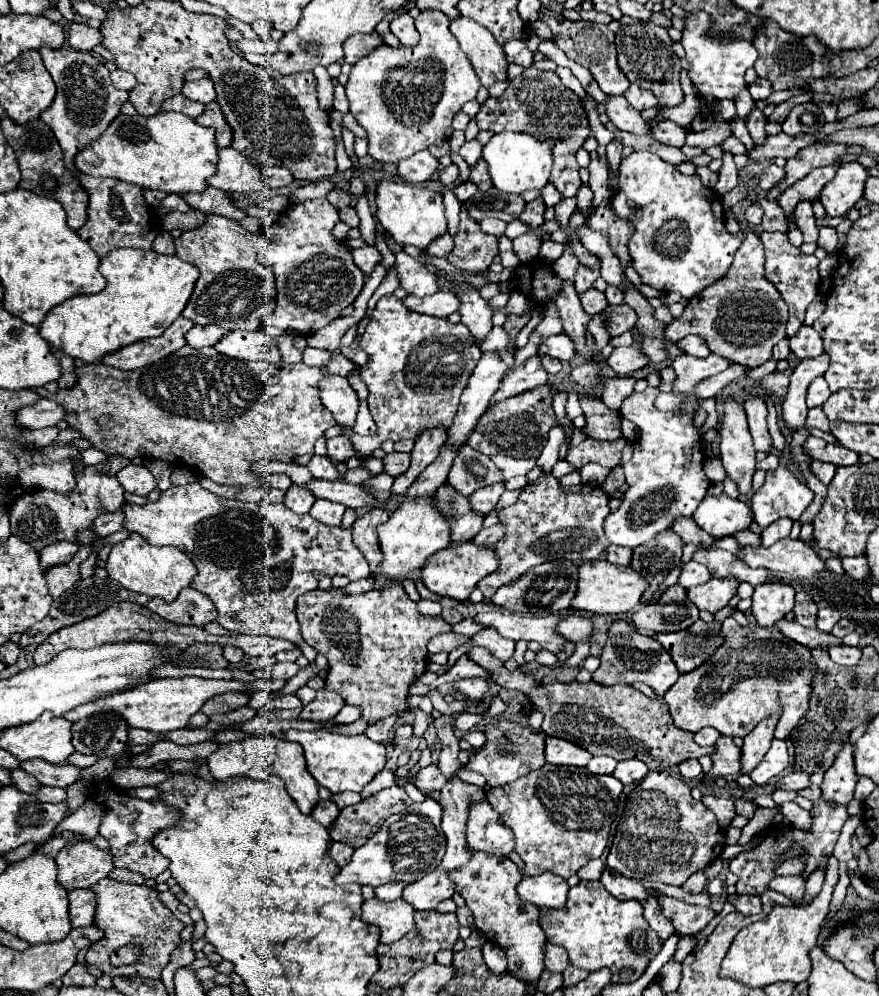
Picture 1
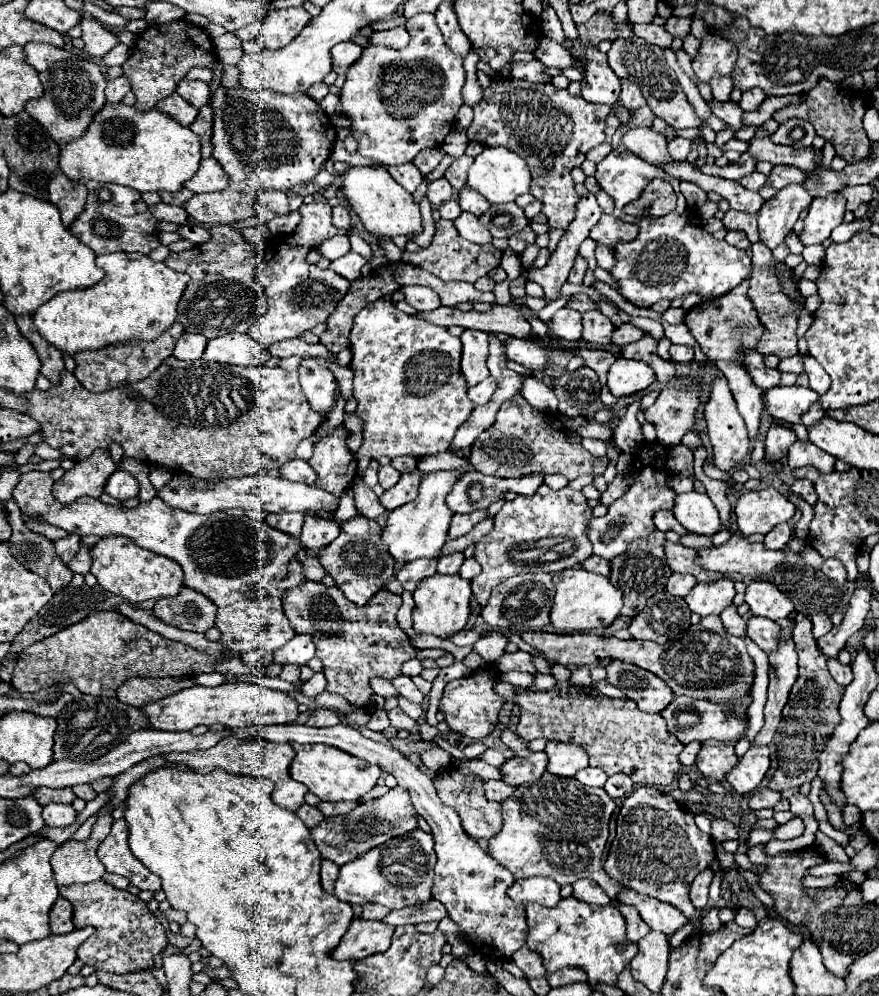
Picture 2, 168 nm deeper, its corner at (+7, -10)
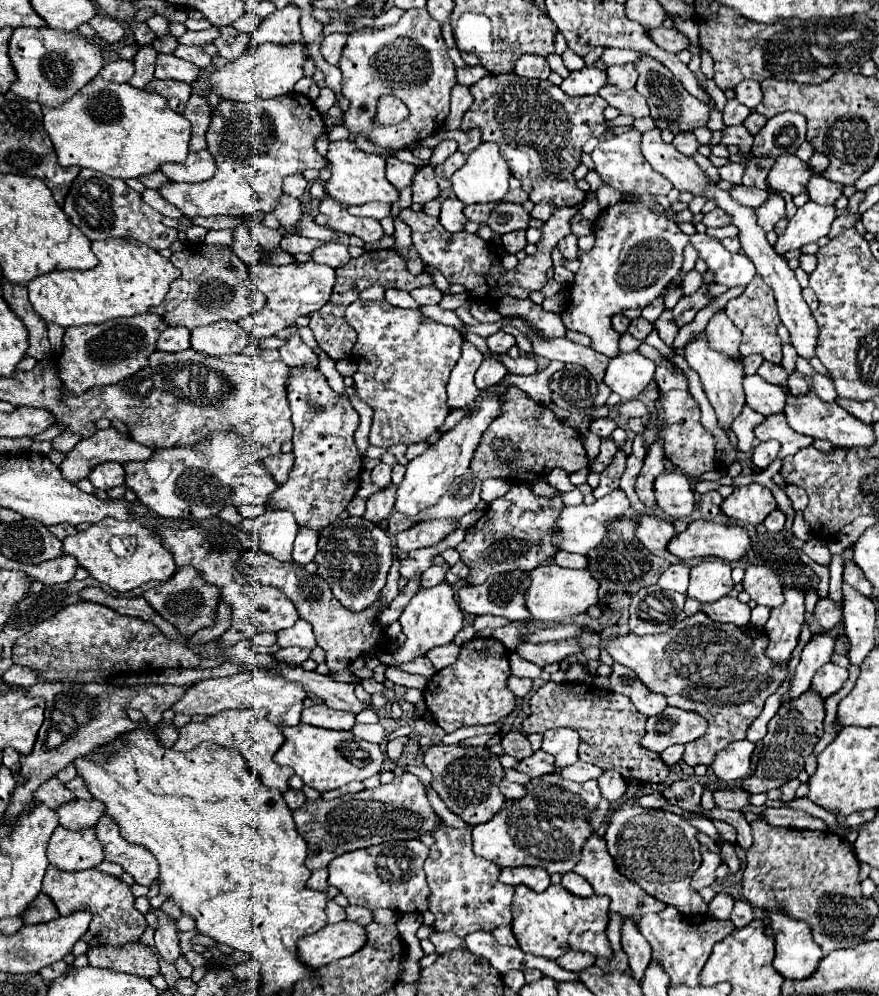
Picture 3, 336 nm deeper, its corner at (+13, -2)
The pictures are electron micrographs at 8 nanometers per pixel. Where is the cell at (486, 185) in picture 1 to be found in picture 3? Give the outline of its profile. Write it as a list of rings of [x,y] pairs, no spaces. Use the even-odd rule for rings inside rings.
[[[473,204],[473,206],[465,206],[465,216],[469,222],[477,222],[477,224],[485,224],[489,214],[493,212],[495,204]]]

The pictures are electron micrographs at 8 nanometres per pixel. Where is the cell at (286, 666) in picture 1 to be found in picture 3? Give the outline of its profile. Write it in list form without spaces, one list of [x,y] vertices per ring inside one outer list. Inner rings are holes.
[[[293,646],[293,648],[281,648],[281,650],[277,650],[277,652],[275,652],[275,658],[277,658],[277,660],[283,660],[283,662],[301,664],[301,662],[305,662],[305,660],[309,658],[309,654],[311,654],[309,650]]]

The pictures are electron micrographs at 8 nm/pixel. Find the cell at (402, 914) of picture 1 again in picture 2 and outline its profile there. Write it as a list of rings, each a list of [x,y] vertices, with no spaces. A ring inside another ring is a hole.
[[[355,918],[349,924],[349,930],[345,932],[341,944],[335,948],[333,956],[337,960],[359,960],[377,952],[387,952],[393,932],[395,926],[389,926],[385,922]]]

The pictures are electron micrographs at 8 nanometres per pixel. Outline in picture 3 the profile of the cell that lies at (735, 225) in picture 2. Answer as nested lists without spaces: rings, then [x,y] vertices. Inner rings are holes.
[[[719,208],[711,210],[709,214],[705,214],[701,222],[703,222],[705,226],[713,226],[713,228],[719,228],[719,226],[727,226],[727,224],[729,224],[729,220],[725,220],[725,212],[721,212]]]

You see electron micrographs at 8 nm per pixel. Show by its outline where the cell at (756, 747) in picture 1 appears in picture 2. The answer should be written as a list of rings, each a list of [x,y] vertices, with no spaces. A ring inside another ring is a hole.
[[[783,628],[783,644],[777,652],[769,654],[769,698],[765,704],[765,724],[755,736],[757,746],[771,744],[779,722],[783,720],[783,708],[789,698],[789,690],[797,680],[797,652],[791,640],[791,628]]]

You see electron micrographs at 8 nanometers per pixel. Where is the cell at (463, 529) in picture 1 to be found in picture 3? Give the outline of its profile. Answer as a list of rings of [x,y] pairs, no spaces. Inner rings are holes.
[[[441,564],[441,566],[431,566],[423,572],[421,576],[421,588],[433,588],[437,584],[441,584],[441,580],[445,580],[445,574],[449,570],[449,564]]]

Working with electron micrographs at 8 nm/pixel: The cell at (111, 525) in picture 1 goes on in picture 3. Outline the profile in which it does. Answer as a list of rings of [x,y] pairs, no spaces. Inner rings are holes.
[[[59,556],[55,560],[49,560],[47,564],[45,562],[41,562],[41,564],[23,564],[23,562],[13,560],[11,568],[23,570],[31,580],[43,582],[45,586],[51,586],[51,584],[71,580],[75,570],[77,570],[77,562],[73,562],[73,556]]]

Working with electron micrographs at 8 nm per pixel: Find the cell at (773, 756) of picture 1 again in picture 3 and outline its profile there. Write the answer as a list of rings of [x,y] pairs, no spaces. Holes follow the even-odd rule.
[[[739,740],[739,742],[731,742],[727,748],[719,750],[715,760],[713,760],[713,772],[719,780],[743,780],[749,772],[749,764],[751,764],[751,752],[753,752],[755,744],[751,744],[749,740]]]

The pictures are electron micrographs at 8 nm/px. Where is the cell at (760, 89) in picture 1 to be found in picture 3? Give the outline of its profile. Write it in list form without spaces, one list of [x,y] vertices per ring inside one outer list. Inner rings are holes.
[[[743,80],[737,84],[735,88],[735,94],[737,94],[737,100],[741,104],[745,104],[747,108],[755,110],[755,106],[761,102],[763,94],[761,94],[761,86],[757,80]]]

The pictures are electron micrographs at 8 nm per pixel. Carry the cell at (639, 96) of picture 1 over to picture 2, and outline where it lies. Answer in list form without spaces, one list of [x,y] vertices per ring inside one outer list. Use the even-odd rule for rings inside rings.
[[[621,80],[623,82],[623,90],[619,96],[619,104],[625,106],[627,110],[639,110],[647,104],[647,100],[643,100],[643,94],[639,92],[639,88],[635,88],[635,84],[631,84],[629,80]]]

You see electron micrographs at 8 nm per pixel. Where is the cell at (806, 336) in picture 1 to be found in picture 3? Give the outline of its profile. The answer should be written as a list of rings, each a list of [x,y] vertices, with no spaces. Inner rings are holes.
[[[815,374],[813,376],[813,388],[817,392],[817,396],[823,400],[823,402],[835,402],[839,398],[835,386],[833,386],[833,380],[827,378],[827,376],[821,376],[821,374]]]

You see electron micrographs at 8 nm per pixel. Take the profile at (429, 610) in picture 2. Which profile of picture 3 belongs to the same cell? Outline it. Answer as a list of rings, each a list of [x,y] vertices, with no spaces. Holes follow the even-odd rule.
[[[443,582],[437,588],[421,588],[411,598],[411,602],[405,606],[403,614],[399,616],[399,622],[401,622],[401,628],[403,628],[403,634],[407,636],[407,640],[401,648],[397,648],[393,652],[393,658],[397,662],[409,662],[419,656],[425,656],[435,646],[451,644],[463,626],[463,612],[457,608],[451,586],[447,582]]]

